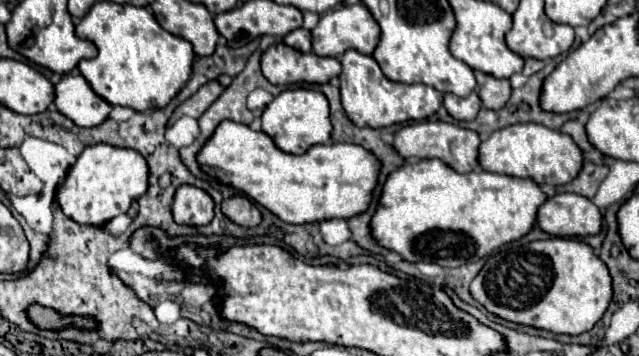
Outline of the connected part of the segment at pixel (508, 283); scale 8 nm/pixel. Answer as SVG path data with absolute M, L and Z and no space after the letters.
M548 238L524 246L510 246L490 256L484 268L472 280L470 294L488 312L508 322L548 330L554 334L576 336L592 330L592 326L604 316L612 300L612 278L606 264L594 254L594 250L586 242L572 238Z

